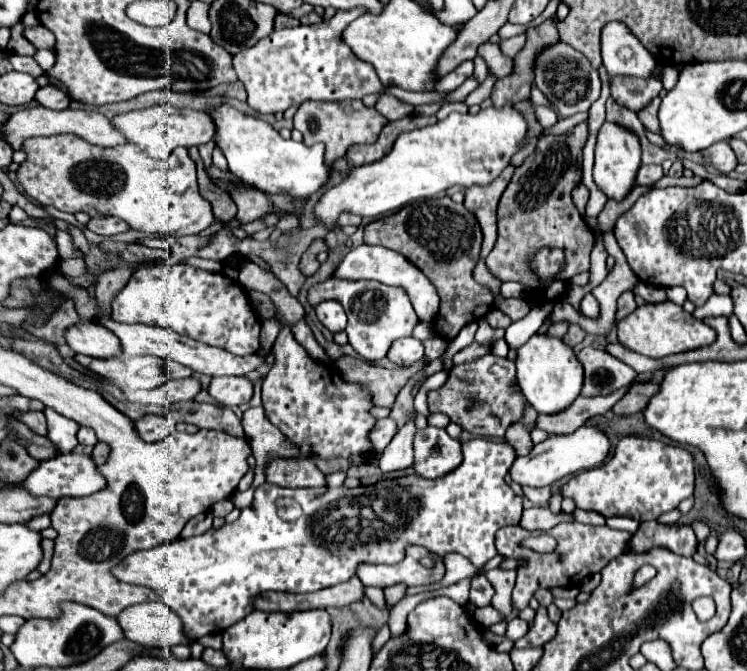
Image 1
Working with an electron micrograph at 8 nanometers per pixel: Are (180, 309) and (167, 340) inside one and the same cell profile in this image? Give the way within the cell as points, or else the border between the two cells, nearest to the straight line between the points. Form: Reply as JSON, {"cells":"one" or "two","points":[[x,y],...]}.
{"cells":"two","points":[[117,321],[120,323],[143,323],[144,325],[165,327],[180,335],[186,335],[186,337],[191,337],[202,343],[223,349]]}

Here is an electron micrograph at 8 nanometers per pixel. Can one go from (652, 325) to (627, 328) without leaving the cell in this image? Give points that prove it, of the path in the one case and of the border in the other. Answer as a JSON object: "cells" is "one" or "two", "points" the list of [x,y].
{"cells":"one","points":[[628,331]]}

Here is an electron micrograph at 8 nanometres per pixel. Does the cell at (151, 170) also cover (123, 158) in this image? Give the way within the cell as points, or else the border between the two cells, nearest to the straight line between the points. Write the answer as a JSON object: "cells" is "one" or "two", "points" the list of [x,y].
{"cells":"one","points":[[136,168]]}

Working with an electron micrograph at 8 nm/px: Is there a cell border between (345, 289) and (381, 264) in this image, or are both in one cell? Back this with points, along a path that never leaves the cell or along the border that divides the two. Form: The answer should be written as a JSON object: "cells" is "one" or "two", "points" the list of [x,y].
{"cells":"two","points":[[333,276],[354,281],[359,281],[360,279],[376,280],[386,285],[404,288],[421,322]]}

